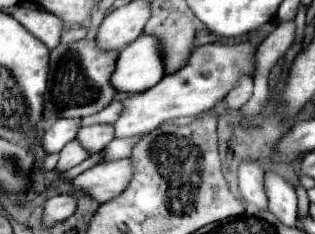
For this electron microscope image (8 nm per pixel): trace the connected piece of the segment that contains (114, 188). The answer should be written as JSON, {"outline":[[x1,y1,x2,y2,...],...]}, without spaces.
{"outline":[[116,160,116,162,102,162,94,168,82,172,72,180,72,186,78,194,90,196,98,204,112,200,118,196,132,178,132,164,130,160]]}

